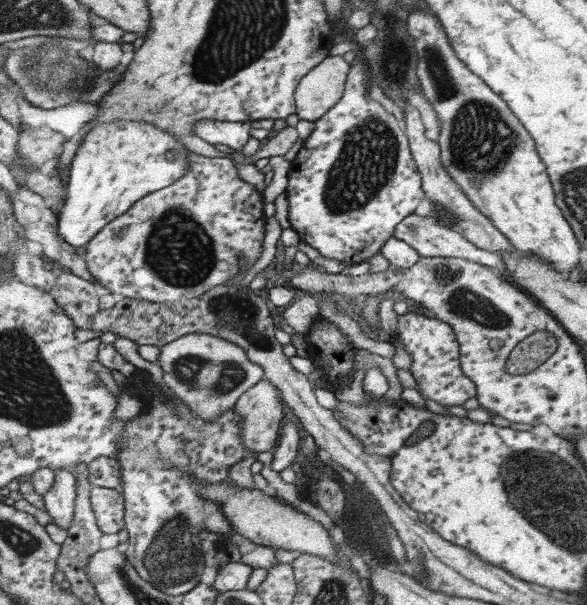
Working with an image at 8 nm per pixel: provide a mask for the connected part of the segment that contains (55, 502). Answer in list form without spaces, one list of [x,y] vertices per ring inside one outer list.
[[[72,469],[54,470],[54,482],[42,496],[44,508],[51,523],[60,530],[67,530],[74,514],[75,486]]]

